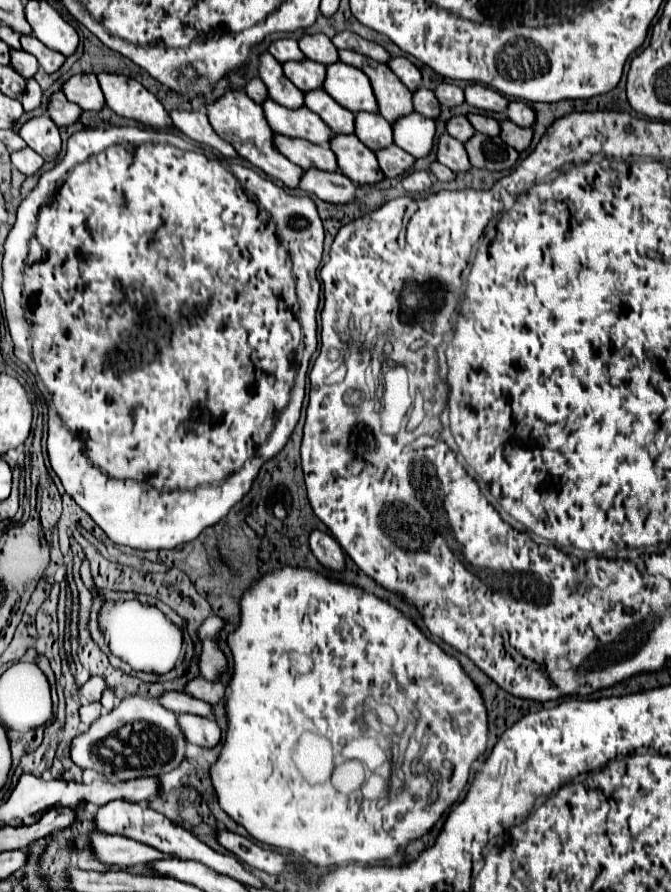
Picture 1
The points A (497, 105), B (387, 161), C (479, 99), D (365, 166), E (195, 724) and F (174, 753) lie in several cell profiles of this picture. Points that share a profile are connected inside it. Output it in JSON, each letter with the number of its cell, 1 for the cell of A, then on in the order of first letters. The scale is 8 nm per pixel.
{"A":1,"B":2,"C":1,"D":3,"E":4,"F":5}

